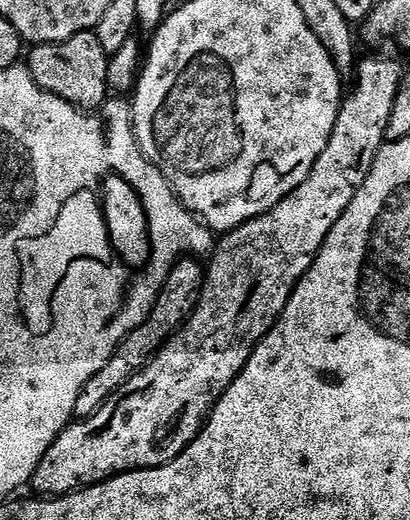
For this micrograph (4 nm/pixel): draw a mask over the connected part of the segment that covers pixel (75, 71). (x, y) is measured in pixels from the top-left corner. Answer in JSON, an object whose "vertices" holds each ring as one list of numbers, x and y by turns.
{"vertices":[[95,31,74,34,66,42,38,44,26,56,26,67,34,82,42,90,62,98,67,104,73,104,81,110,103,109,105,100,109,99,108,61,109,53,98,46]]}

